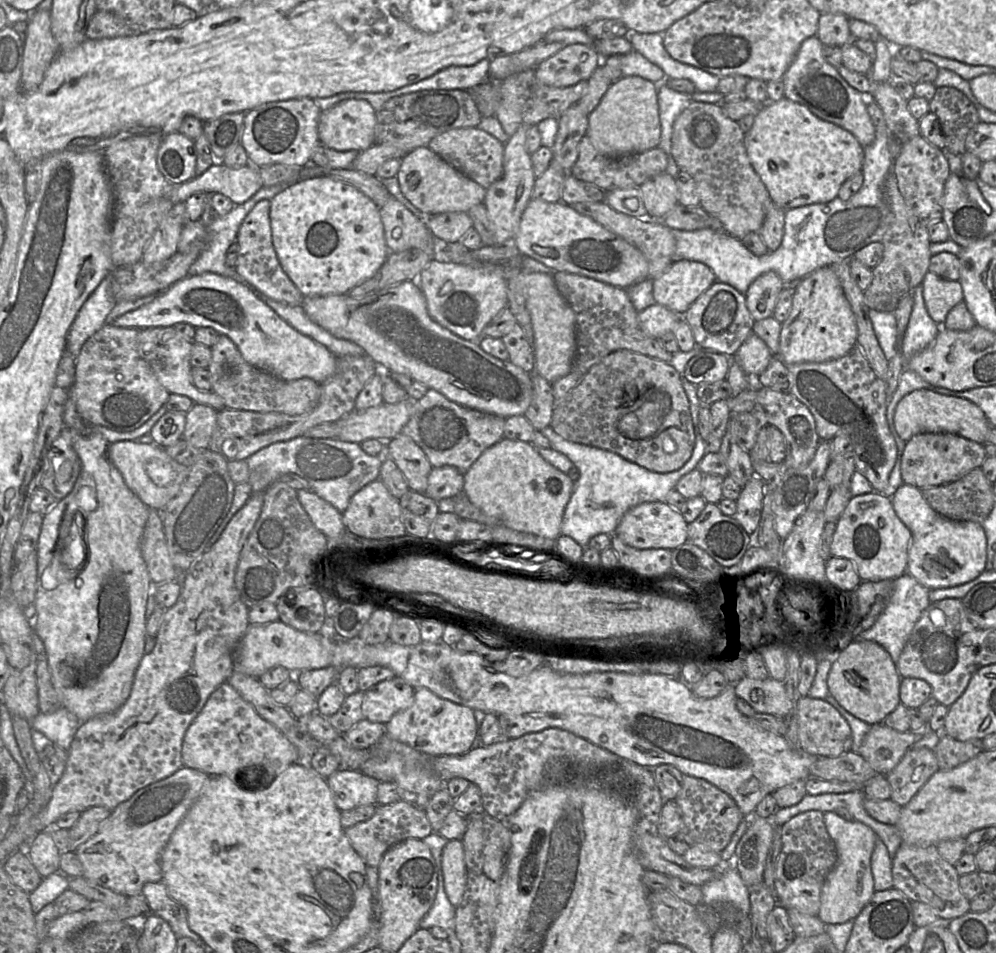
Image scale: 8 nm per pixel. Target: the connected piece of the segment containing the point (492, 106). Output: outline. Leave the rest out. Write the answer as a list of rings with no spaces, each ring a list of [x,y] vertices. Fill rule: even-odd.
[[[534,69],[513,74],[503,80],[490,80],[470,90],[482,117],[494,116],[501,122],[505,132],[511,137],[522,123],[522,110],[531,97],[534,85]]]

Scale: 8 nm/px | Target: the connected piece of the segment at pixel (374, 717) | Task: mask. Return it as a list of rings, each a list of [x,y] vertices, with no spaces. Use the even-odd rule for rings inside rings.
[[[398,676],[379,682],[365,691],[364,718],[386,725],[395,714],[412,705],[414,693],[415,689]]]

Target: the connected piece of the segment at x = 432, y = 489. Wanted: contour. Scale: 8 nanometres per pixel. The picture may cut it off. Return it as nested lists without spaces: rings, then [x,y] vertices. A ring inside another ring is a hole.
[[[449,465],[432,468],[425,495],[436,502],[453,498],[463,491],[464,474],[457,468]]]

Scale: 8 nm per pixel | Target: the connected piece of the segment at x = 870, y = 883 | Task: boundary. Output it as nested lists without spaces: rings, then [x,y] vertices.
[[[825,812],[823,816],[826,830],[836,846],[837,861],[822,886],[817,917],[825,924],[841,924],[854,920],[875,892],[871,856],[878,836],[864,823],[846,821],[835,812]]]

